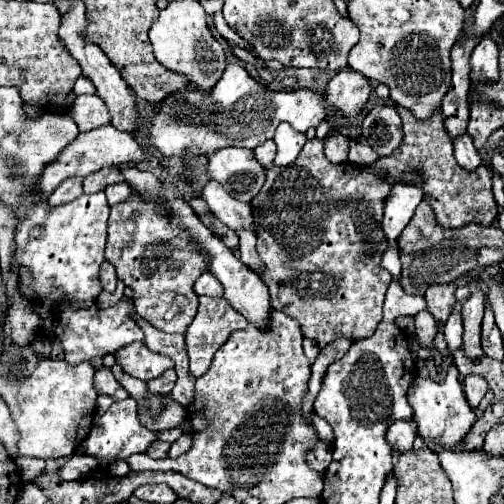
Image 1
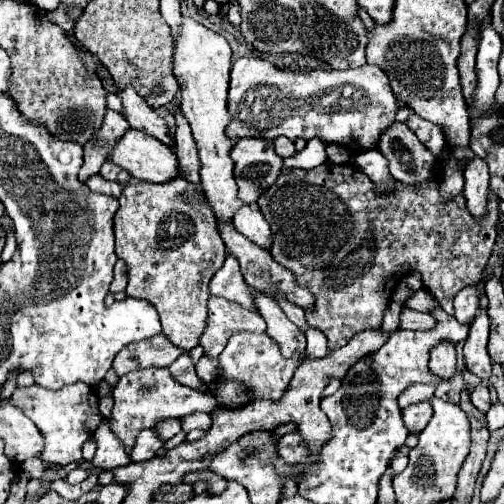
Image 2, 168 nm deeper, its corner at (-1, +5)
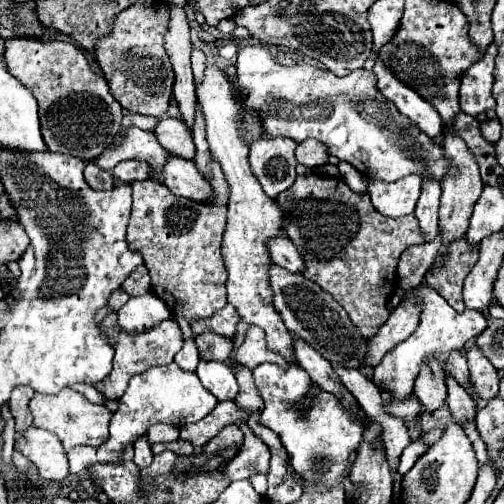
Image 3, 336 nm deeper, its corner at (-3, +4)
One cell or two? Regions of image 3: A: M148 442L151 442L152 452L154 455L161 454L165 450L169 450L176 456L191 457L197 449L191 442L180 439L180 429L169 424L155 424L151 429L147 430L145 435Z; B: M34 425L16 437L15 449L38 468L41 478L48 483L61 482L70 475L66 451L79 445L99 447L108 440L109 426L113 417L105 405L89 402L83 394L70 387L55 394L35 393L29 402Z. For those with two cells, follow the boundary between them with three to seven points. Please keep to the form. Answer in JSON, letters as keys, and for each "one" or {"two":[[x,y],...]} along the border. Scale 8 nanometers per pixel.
{"A":{"two":[[179,439],[168,442],[155,442],[152,445]]},"B":{"two":[[34,426],[52,432],[66,450]]}}

